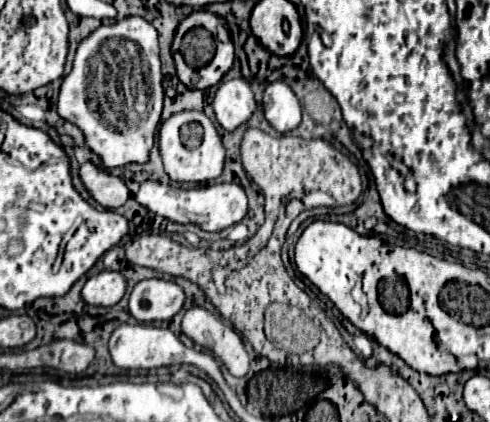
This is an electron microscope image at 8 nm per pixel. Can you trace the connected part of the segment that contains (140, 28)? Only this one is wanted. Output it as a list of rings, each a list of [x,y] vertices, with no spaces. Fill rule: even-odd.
[[[129,16],[121,22],[99,26],[79,44],[73,60],[73,68],[63,78],[57,110],[63,120],[73,122],[83,132],[85,146],[103,160],[105,168],[117,168],[133,162],[145,164],[149,162],[149,152],[153,148],[157,124],[161,120],[161,110],[163,110],[165,92],[163,92],[161,80],[163,80],[163,74],[159,64],[157,30],[149,22],[145,22],[141,16]],[[129,44],[131,44],[131,50],[133,50],[133,44],[137,46],[141,54],[141,62],[145,62],[143,80],[147,86],[147,98],[135,98],[135,92],[133,92],[133,98],[123,96],[123,92],[121,92],[121,98],[111,98],[113,68],[109,62],[109,54],[111,50],[129,50],[127,48]]]

